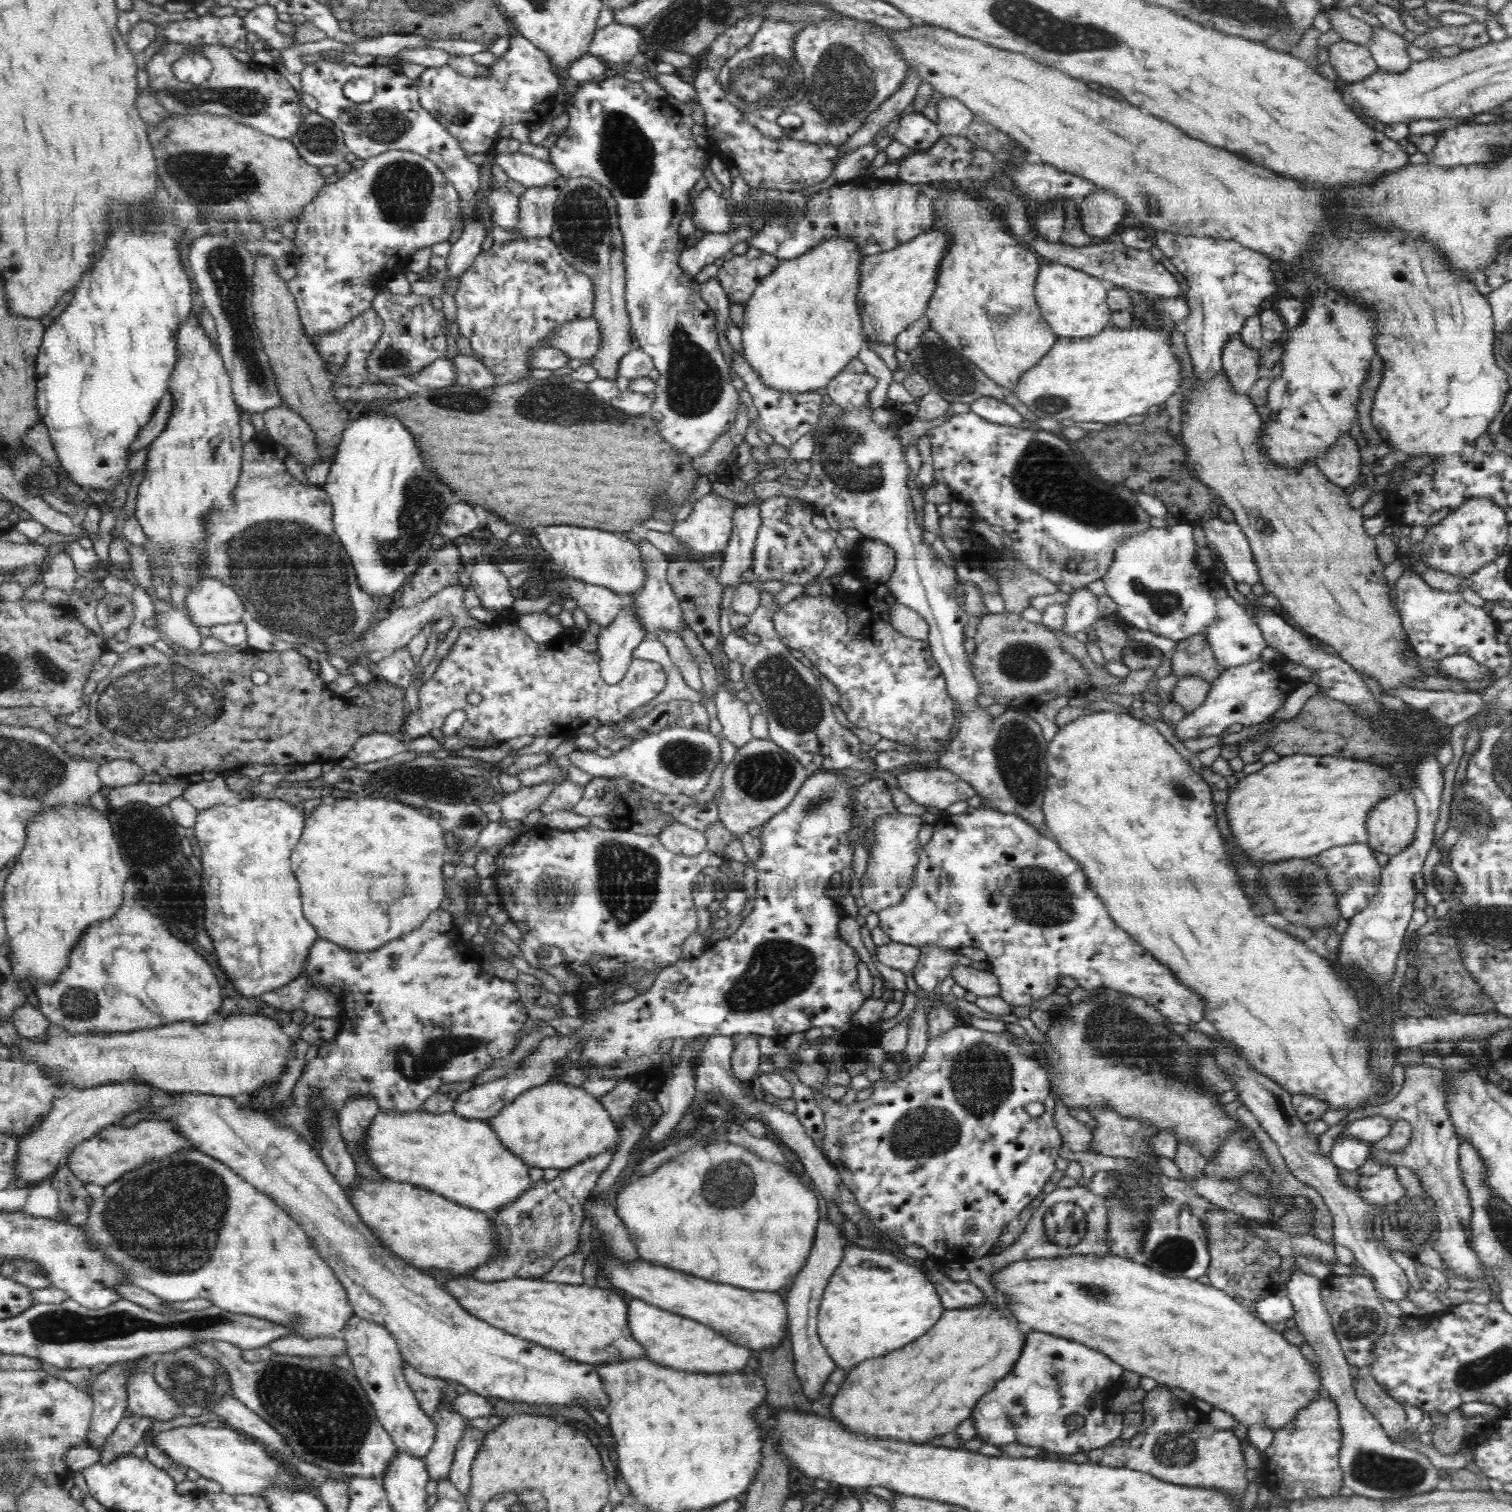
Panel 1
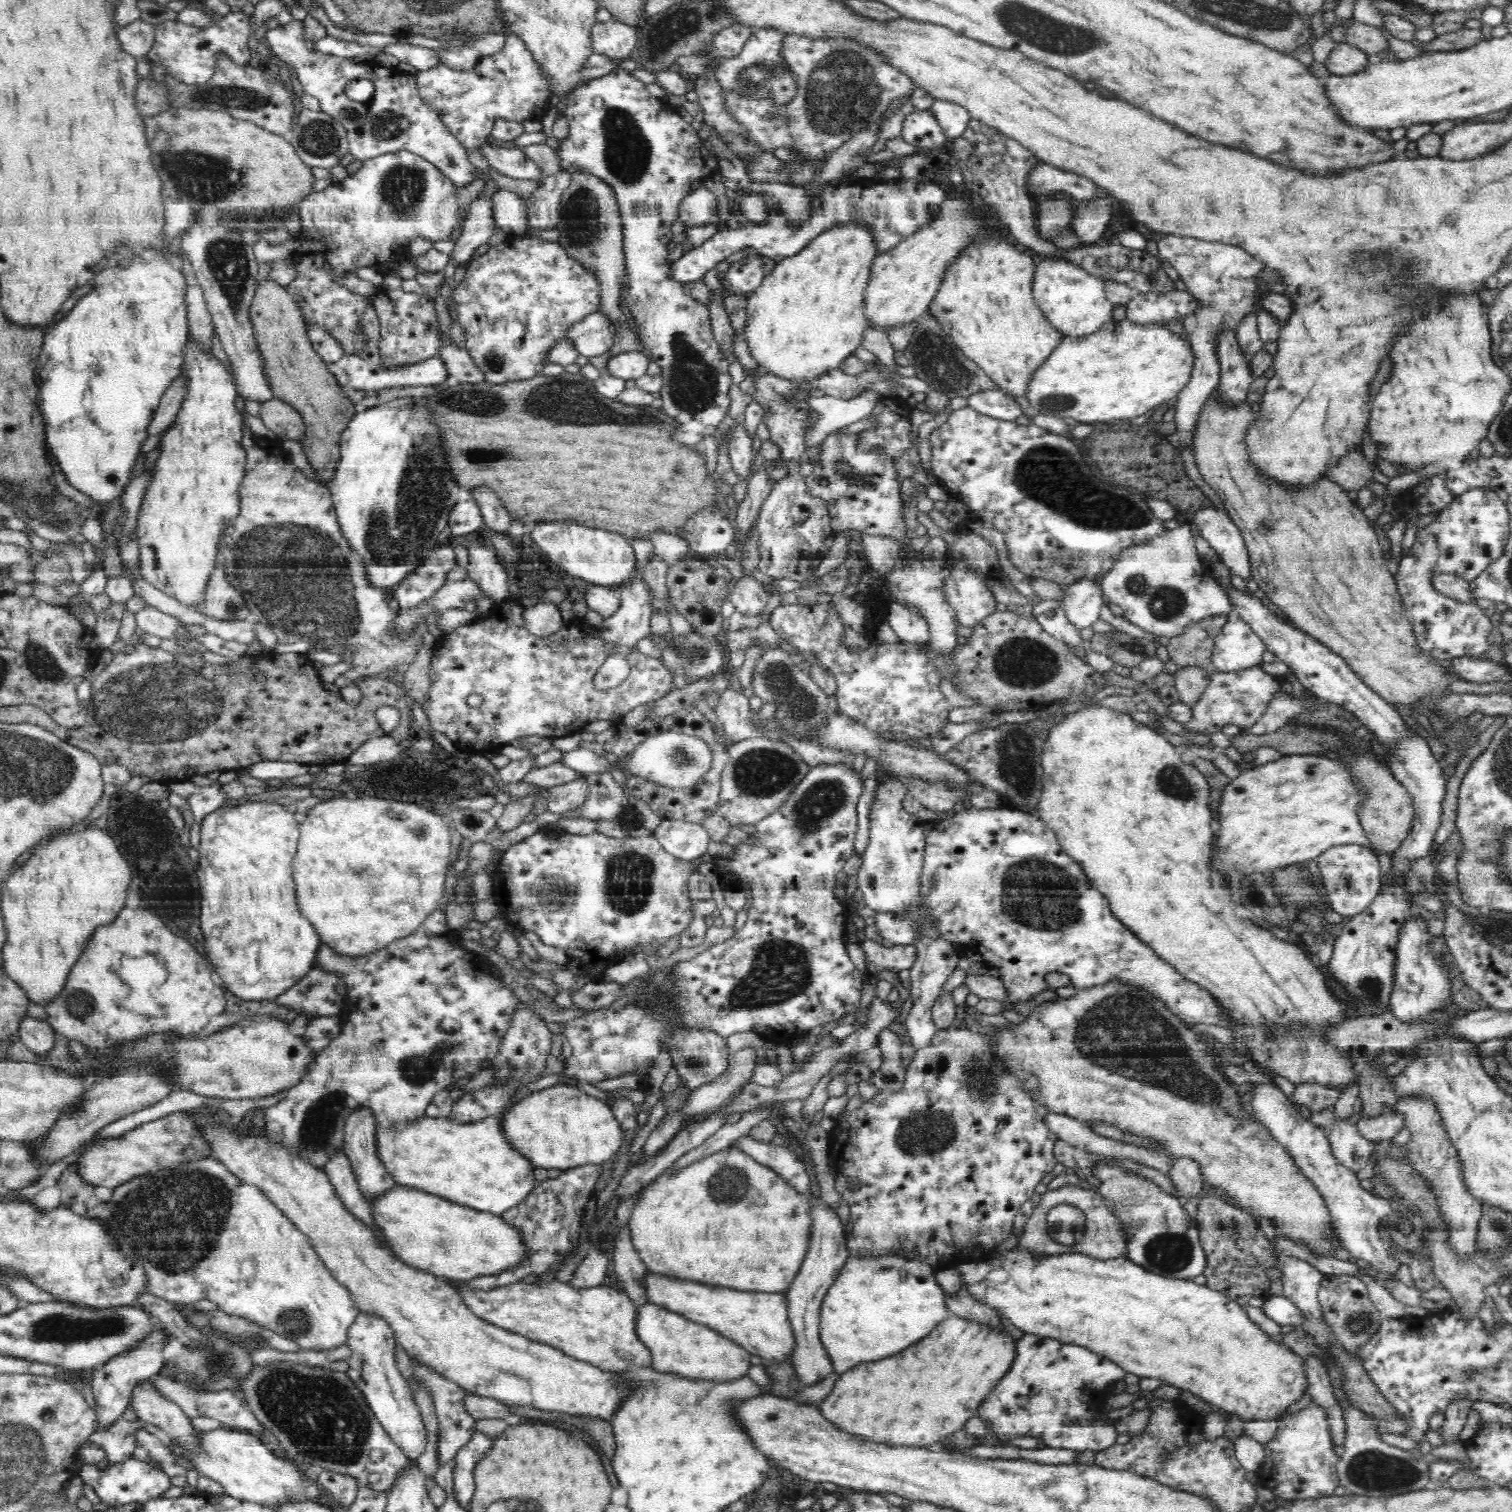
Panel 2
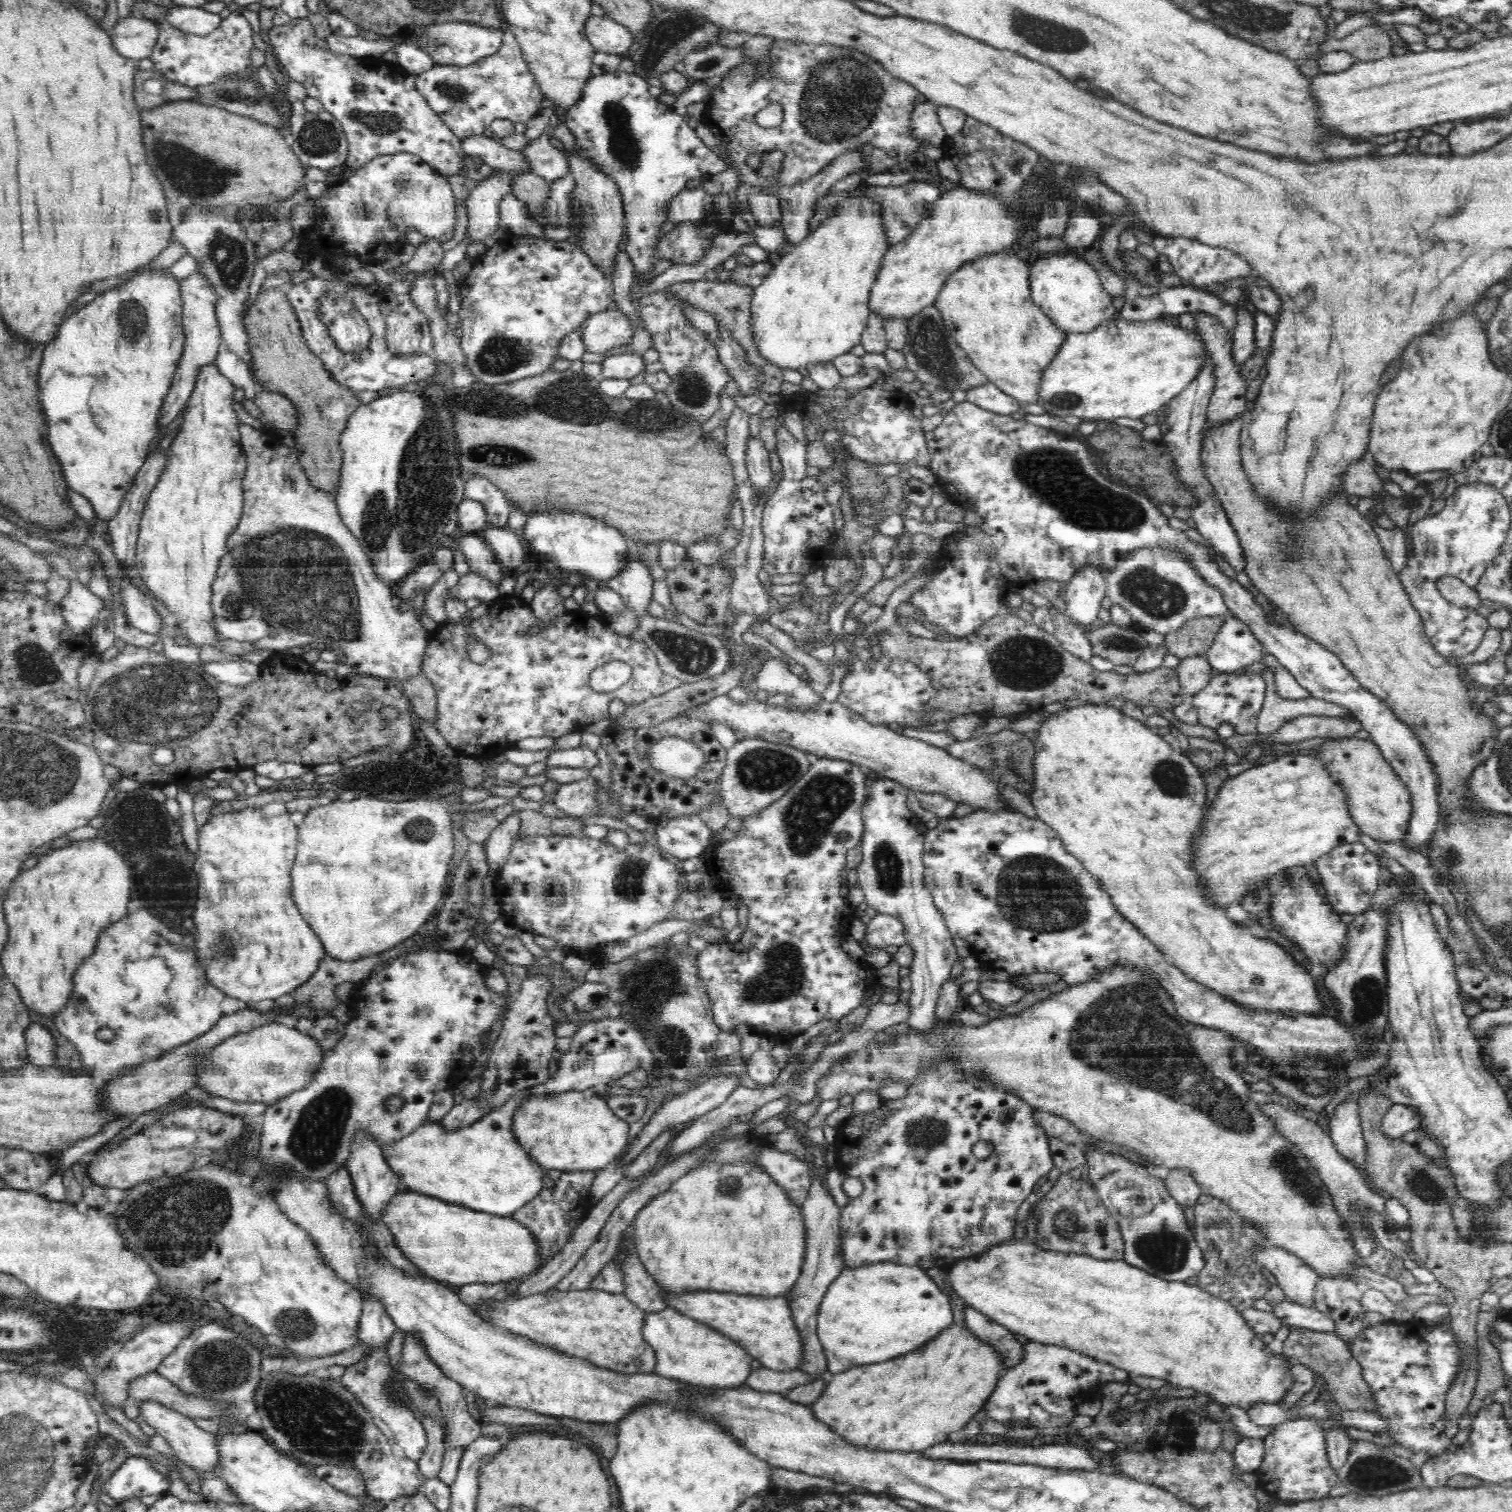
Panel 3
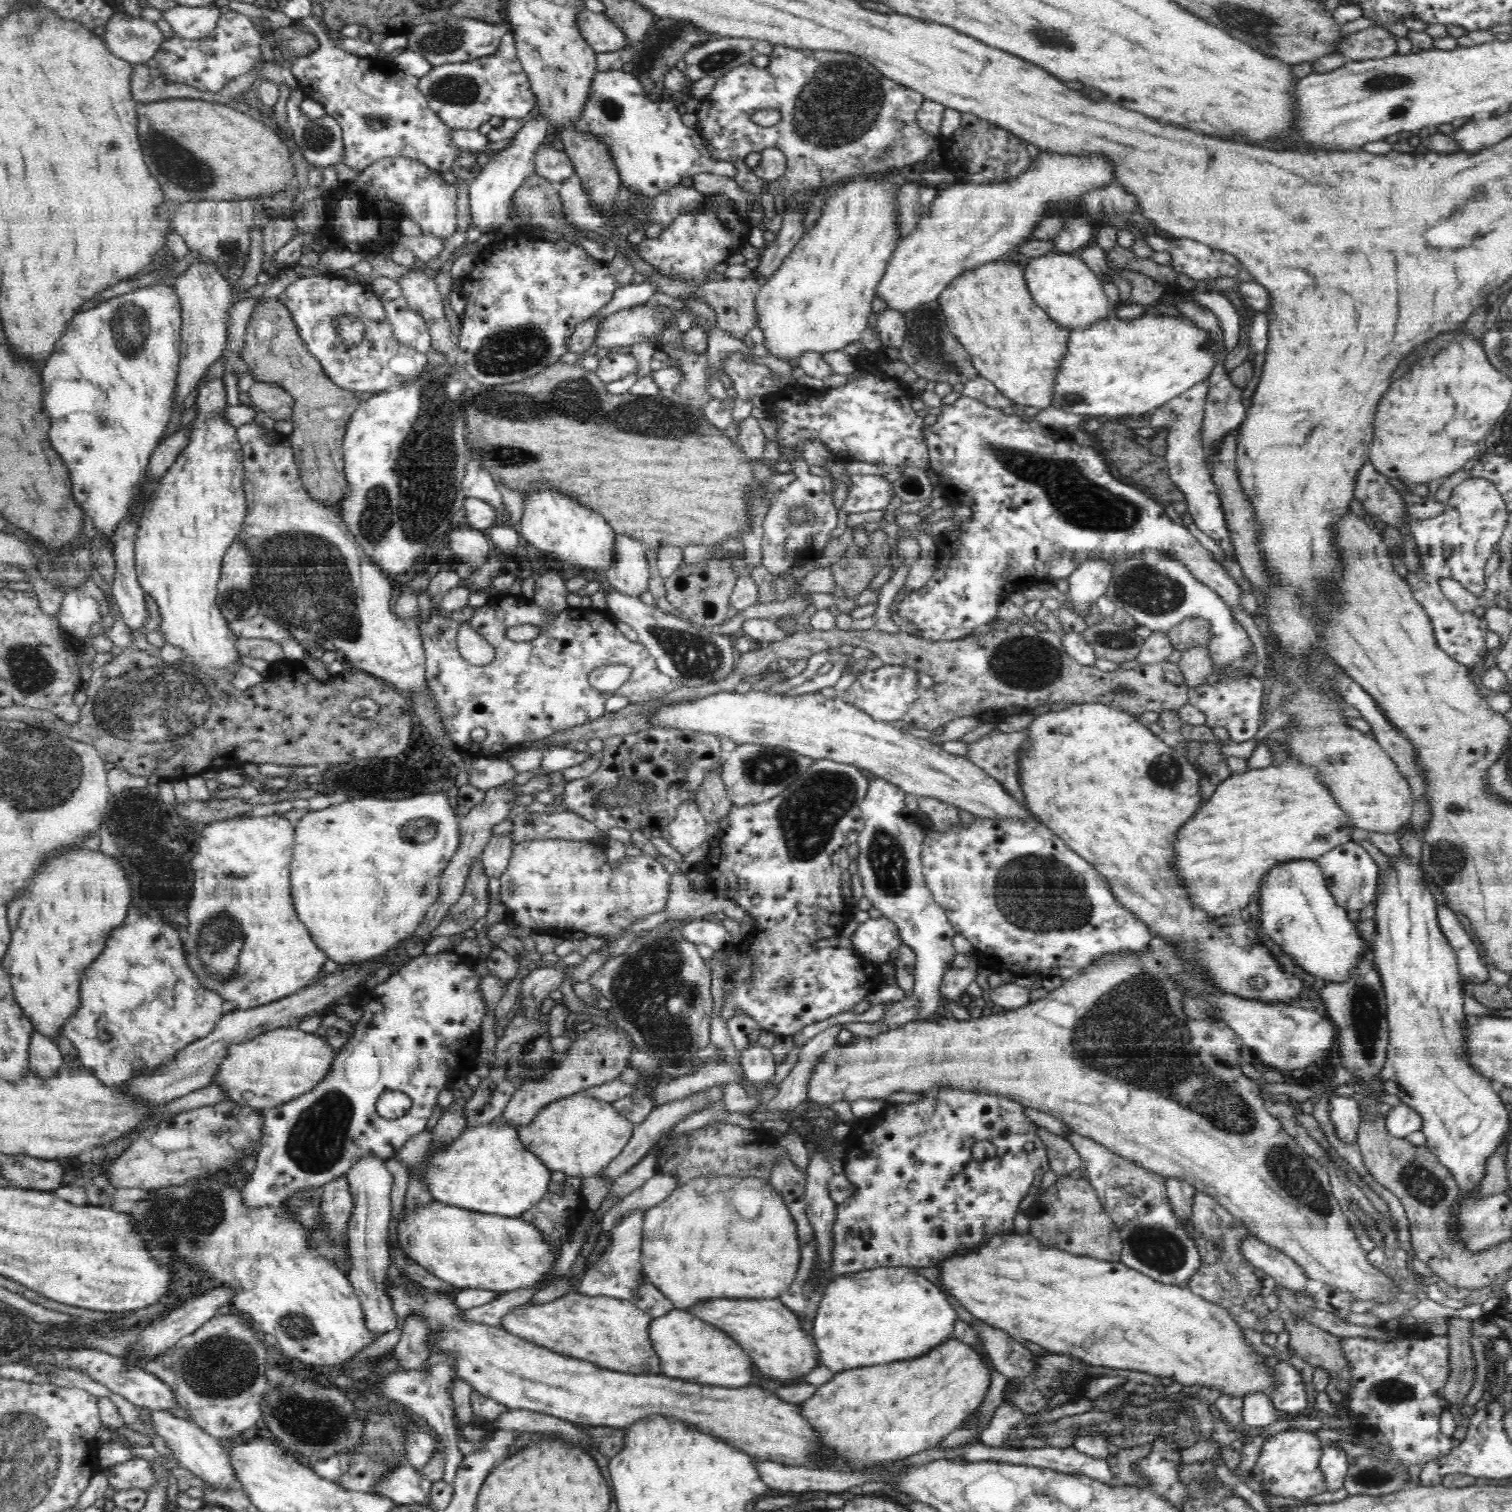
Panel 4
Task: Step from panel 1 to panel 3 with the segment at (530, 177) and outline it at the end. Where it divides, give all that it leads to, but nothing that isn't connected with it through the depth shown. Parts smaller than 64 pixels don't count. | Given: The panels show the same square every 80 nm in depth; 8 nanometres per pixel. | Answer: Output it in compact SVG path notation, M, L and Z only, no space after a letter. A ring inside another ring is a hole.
M472 135L460 139L463 151L469 157L480 156L483 162L493 169L508 171L520 176L532 173L529 162L522 151L508 149L500 141L485 135Z

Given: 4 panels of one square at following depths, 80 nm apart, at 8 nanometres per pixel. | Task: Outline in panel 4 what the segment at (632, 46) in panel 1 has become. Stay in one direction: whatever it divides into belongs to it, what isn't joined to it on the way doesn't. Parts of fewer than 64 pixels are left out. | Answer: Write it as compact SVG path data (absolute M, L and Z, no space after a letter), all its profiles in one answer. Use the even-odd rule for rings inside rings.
M582 8L579 14L579 31L597 53L614 52L625 46L630 46L624 32L603 13L594 14L587 8Z

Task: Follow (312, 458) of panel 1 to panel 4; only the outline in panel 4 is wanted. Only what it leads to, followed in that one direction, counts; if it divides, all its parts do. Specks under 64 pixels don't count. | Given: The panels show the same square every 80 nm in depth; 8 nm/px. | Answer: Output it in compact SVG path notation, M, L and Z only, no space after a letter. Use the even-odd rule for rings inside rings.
M256 381L248 389L249 396L255 406L266 416L274 420L286 420L293 411L294 400L290 393L274 384Z

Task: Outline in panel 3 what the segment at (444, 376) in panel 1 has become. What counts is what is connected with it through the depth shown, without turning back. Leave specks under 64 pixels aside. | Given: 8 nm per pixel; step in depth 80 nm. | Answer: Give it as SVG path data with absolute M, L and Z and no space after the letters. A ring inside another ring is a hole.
M312 277L301 283L287 286L285 292L299 319L308 348L318 355L318 358L322 359L331 377L341 385L349 387L351 391L381 391L384 388L402 387L410 384L410 382L427 383L436 374L436 359L432 354L396 355L392 351L388 351L386 323L380 312L380 299L378 299L376 293L368 292L366 286L350 285L340 280L332 281ZM332 290L339 290L339 294L351 294L351 301L355 303L355 306L358 306L359 312L368 321L368 326L371 330L371 342L367 349L357 353L340 350L334 338L330 336L328 327L320 321L320 317L316 313L317 300L320 299L322 294L328 294Z

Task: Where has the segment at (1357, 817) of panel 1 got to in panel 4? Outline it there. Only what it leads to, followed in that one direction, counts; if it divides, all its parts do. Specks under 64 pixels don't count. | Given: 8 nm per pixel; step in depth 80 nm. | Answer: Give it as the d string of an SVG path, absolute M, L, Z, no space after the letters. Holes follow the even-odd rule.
M1286 760L1280 766L1269 765L1265 768L1251 769L1250 772L1234 773L1230 778L1223 780L1218 788L1214 791L1212 796L1209 796L1206 802L1203 802L1198 810L1198 814L1192 820L1192 826L1188 826L1188 830L1184 830L1184 838L1180 838L1180 848L1176 849L1176 871L1180 873L1180 877L1186 881L1186 889L1190 891L1192 901L1203 908L1204 911L1211 914L1230 914L1232 910L1241 910L1246 908L1251 902L1251 898L1257 894L1259 886L1262 885L1264 876L1274 870L1276 866L1292 860L1316 860L1322 854L1329 850L1335 849L1340 845L1352 841L1352 834L1350 834L1350 821L1348 814L1339 804L1336 804L1332 794L1320 784L1318 774L1305 764L1296 764L1292 760Z

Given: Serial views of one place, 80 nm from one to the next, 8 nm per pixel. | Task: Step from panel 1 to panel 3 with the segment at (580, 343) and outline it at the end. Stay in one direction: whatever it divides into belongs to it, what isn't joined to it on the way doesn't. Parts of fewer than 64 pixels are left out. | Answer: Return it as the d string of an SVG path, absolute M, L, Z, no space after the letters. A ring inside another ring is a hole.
M614 308L590 314L582 322L582 339L588 352L605 353L614 346L632 343L634 324L626 314Z

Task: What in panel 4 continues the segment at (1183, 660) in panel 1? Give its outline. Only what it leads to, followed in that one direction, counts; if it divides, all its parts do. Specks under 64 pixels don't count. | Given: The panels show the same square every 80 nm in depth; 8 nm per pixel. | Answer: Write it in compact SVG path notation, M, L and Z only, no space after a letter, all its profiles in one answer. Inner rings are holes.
M1189 617L1174 628L1167 630L1172 646L1180 651L1188 650L1196 645L1208 645L1211 625L1203 617Z

